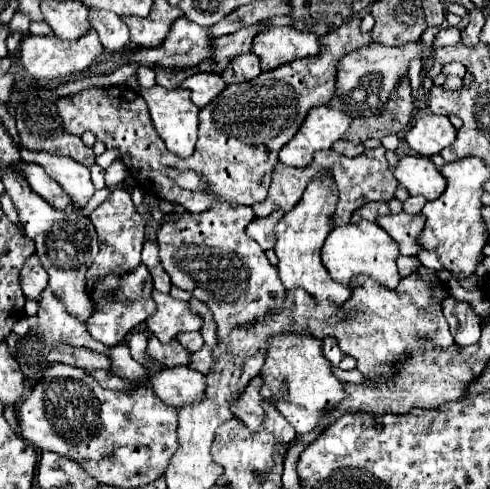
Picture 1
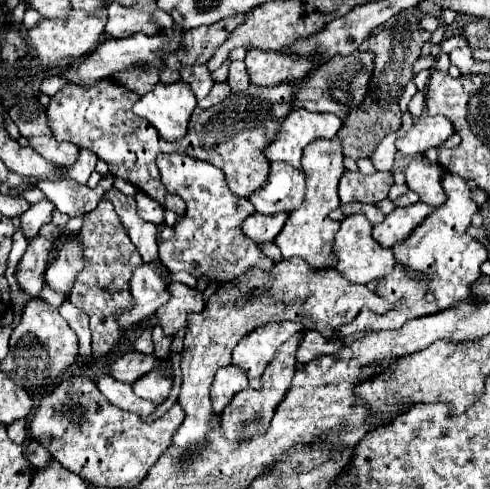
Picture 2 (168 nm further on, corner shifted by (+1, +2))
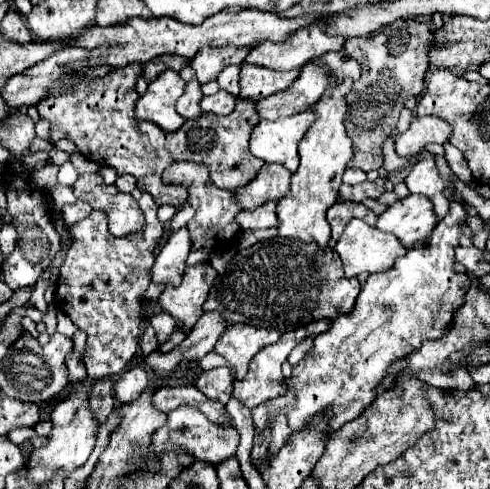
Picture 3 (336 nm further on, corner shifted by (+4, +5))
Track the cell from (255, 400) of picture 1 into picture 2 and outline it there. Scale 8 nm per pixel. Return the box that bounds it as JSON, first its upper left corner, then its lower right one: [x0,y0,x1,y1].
[210,366,248,414]

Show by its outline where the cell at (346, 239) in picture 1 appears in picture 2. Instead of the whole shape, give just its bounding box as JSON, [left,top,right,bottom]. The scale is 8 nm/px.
[334,214,396,284]

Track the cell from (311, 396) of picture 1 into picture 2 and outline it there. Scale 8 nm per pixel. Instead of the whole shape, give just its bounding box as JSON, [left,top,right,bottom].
[232,322,302,388]

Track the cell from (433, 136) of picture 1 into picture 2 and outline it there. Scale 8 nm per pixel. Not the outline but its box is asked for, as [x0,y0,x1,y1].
[396,116,452,156]

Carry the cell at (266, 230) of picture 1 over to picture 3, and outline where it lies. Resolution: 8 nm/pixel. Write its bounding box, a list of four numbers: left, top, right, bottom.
[237,201,277,229]

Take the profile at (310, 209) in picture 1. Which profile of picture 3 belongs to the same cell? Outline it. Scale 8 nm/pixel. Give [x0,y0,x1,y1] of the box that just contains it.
[277,81,351,249]

